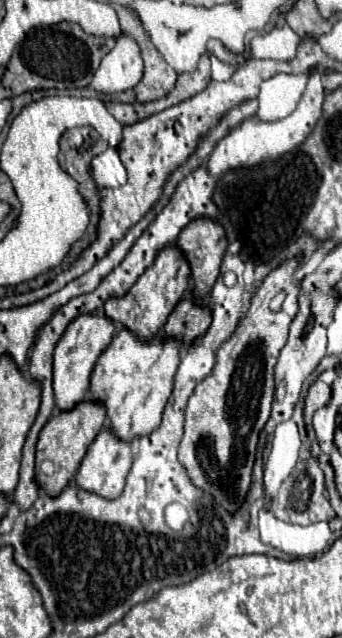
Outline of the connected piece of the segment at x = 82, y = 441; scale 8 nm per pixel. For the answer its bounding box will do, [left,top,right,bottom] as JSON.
[34,402,106,496]

